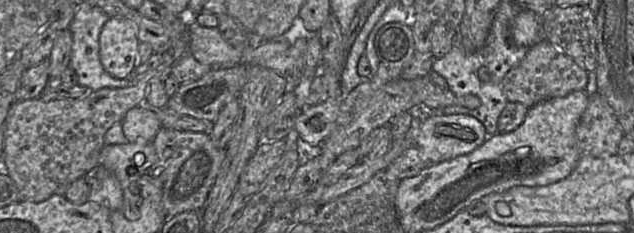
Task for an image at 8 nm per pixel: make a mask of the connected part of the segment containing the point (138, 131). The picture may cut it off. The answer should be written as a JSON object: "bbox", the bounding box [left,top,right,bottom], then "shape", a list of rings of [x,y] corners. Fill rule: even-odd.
{"bbox":[121,104,162,142],"shape":[[[145,104],[130,109],[121,125],[128,142],[152,141],[162,127],[155,109]]]}

